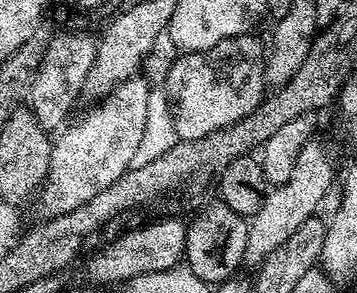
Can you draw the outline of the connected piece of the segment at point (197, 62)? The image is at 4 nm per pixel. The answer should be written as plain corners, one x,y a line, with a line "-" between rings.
246,33
227,37
206,51
178,54
163,82
178,140
207,137
207,133
235,125
235,121
245,119
261,104
267,95
266,44
255,36

